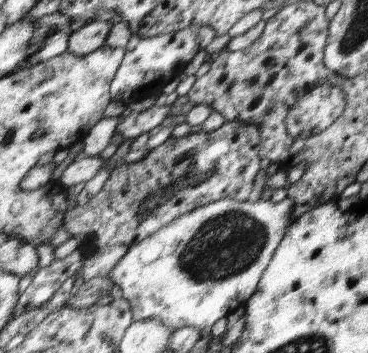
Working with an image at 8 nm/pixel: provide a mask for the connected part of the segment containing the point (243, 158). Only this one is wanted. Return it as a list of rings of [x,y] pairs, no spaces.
[[[231,121],[223,124],[219,128],[219,131],[197,132],[179,138],[171,137],[163,143],[163,145],[159,145],[156,149],[151,150],[150,153],[140,161],[135,161],[134,163],[125,162],[117,169],[114,169],[109,175],[107,182],[103,185],[101,191],[99,191],[99,193],[97,193],[97,195],[95,195],[86,205],[75,206],[71,211],[67,211],[67,223],[64,223],[65,230],[67,230],[73,237],[90,237],[90,251],[86,254],[87,256],[93,254],[97,249],[108,249],[112,245],[127,245],[130,247],[133,242],[141,241],[143,238],[153,235],[155,231],[163,229],[163,227],[168,226],[169,223],[175,221],[175,219],[179,219],[183,215],[193,212],[195,209],[217,200],[229,198],[245,201],[253,191],[256,183],[255,177],[257,177],[257,174],[260,171],[261,159],[259,155],[257,155],[257,145],[259,145],[259,141],[262,141],[262,139],[259,139],[259,130],[261,130],[261,127],[258,125],[247,125],[239,121]]]

